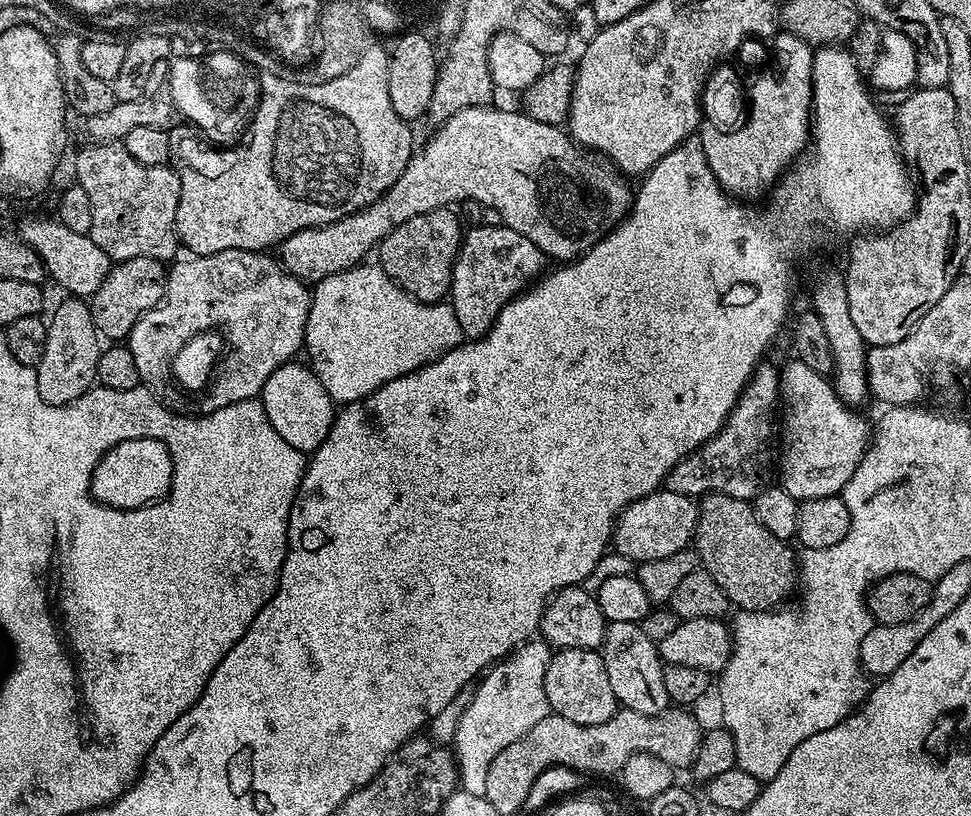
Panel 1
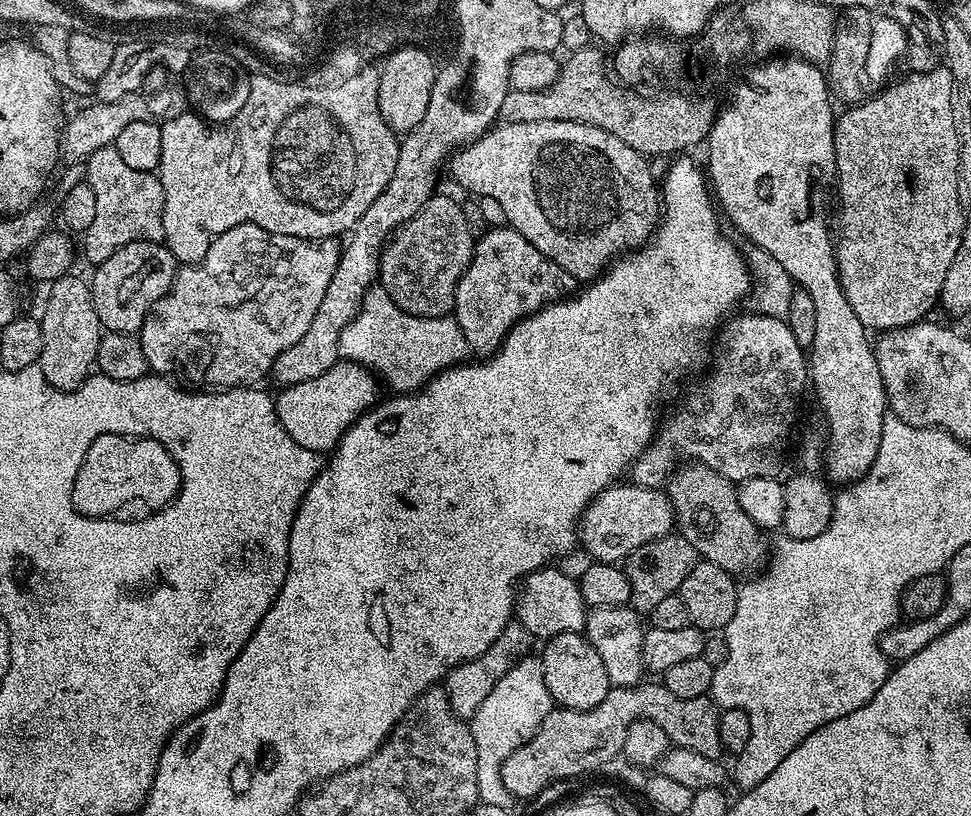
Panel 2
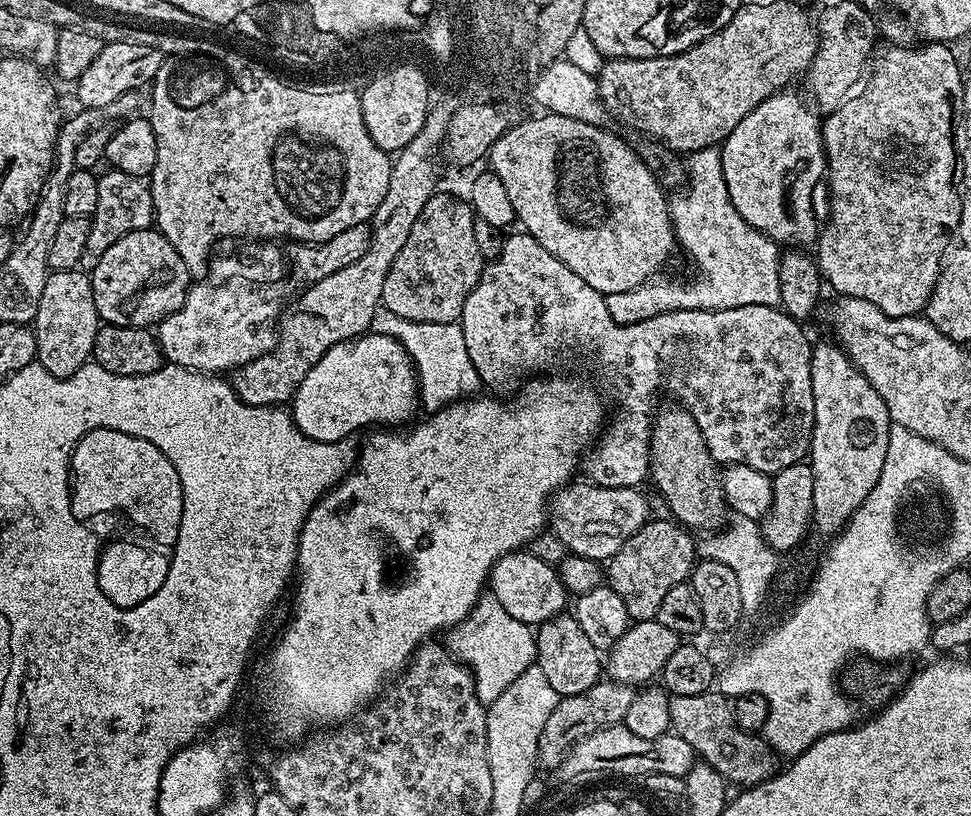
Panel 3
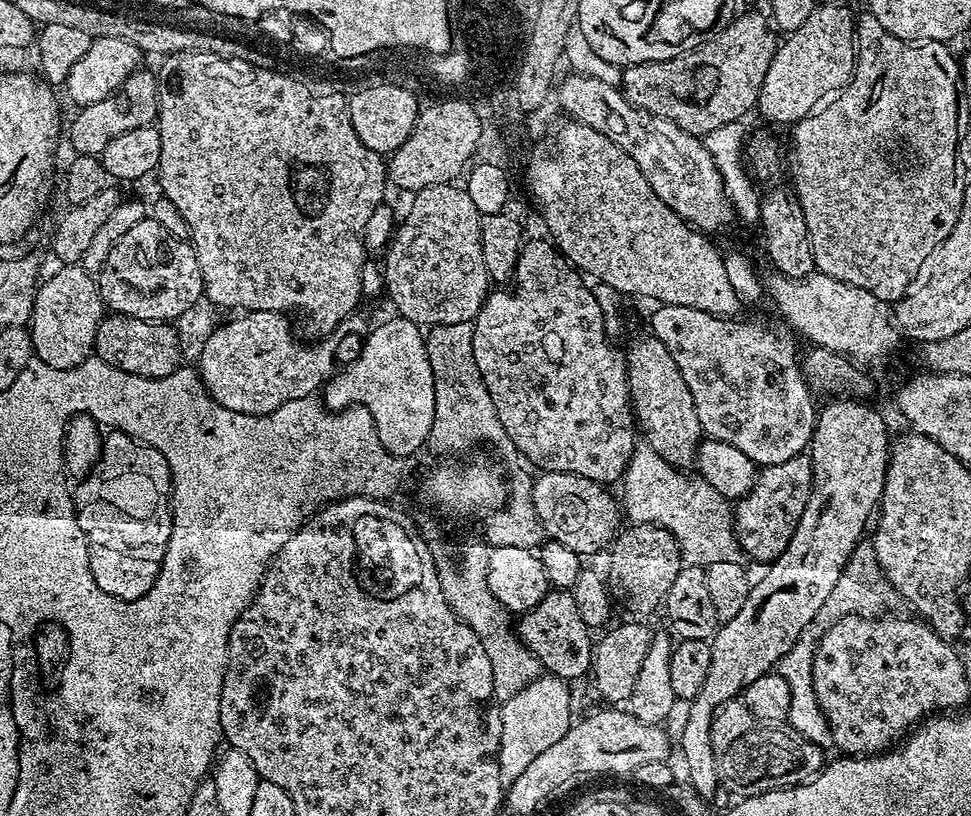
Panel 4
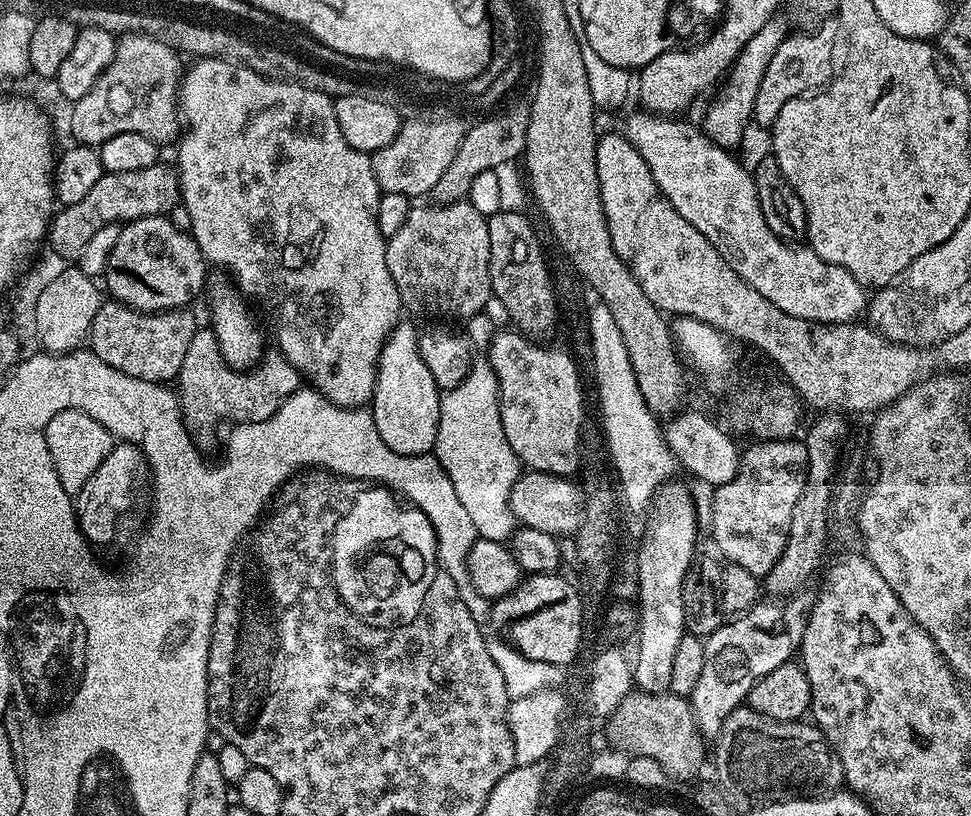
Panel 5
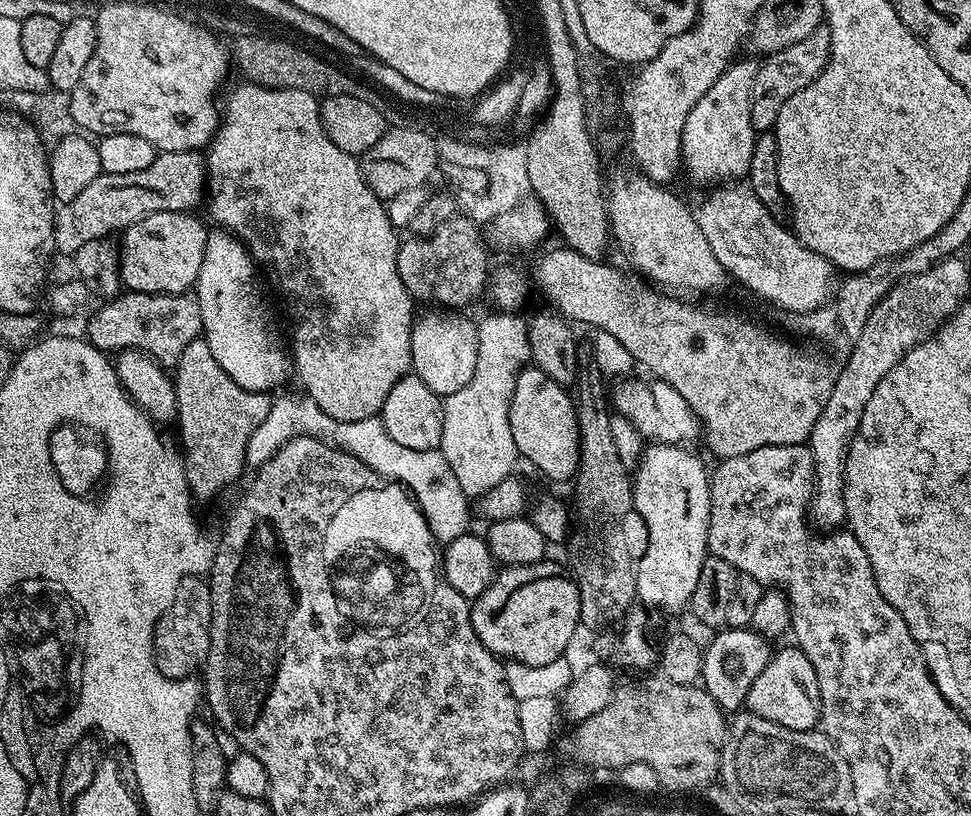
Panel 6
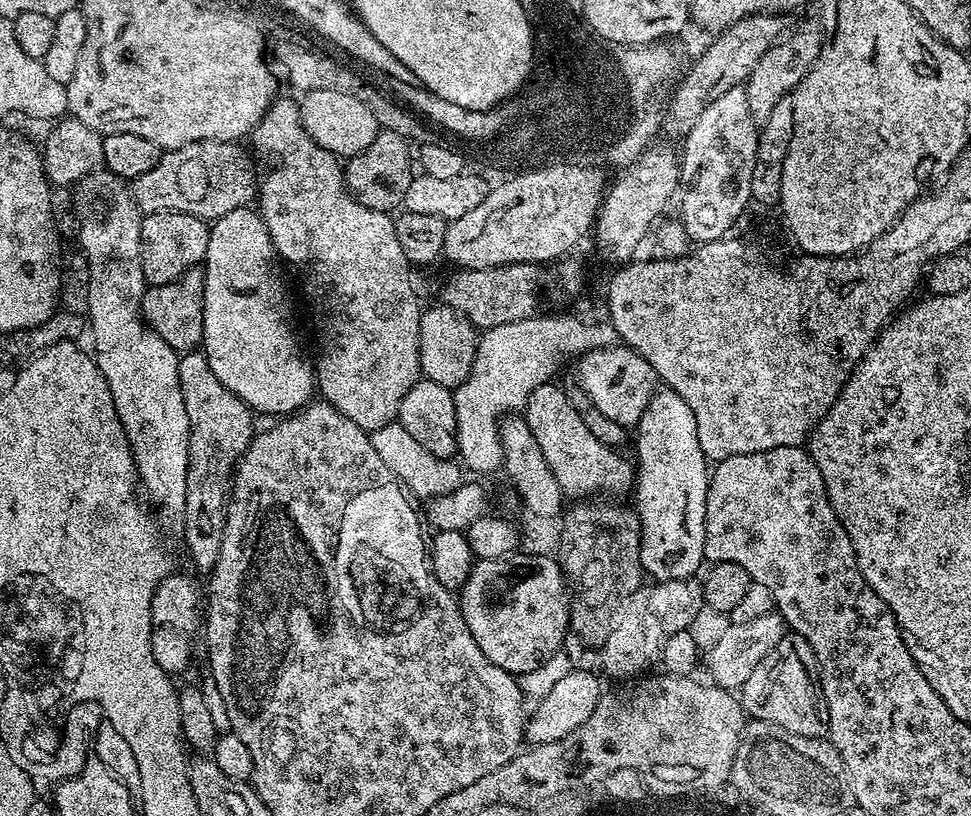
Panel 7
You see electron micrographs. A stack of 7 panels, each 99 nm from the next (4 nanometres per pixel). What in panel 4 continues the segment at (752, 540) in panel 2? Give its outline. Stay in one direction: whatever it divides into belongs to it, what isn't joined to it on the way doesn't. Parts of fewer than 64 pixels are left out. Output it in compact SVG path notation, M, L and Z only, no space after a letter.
M645 334L641 340L626 348L628 362L628 392L632 395L632 408L639 431L651 448L675 468L688 470L696 463L696 451L700 448L702 433L698 422L698 410L694 406L694 394L678 370L678 362L659 338Z

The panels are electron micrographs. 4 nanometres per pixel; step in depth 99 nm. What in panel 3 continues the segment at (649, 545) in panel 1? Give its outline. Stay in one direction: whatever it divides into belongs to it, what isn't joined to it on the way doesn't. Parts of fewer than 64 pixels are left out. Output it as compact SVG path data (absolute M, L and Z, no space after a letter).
M591 482L569 483L560 489L550 501L550 528L562 538L567 551L574 556L608 562L620 546L650 519L648 500L640 488L603 488Z

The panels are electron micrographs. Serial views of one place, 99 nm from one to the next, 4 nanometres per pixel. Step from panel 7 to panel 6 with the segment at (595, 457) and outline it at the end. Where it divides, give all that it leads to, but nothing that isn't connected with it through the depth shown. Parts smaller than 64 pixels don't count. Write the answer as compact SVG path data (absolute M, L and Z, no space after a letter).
M524 366L516 378L509 406L510 431L519 455L552 480L571 481L579 463L579 434L569 389L535 366Z

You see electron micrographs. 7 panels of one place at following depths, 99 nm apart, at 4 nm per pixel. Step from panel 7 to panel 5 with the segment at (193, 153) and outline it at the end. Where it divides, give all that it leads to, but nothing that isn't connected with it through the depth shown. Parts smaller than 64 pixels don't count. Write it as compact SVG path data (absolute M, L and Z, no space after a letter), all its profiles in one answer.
M164 162L146 166L146 170L130 170L130 174L105 172L86 193L86 198L63 205L53 215L46 240L62 258L76 262L82 254L82 246L86 246L86 242L90 242L90 238L94 238L94 234L98 234L102 226L140 220L144 216L163 216L171 213L171 208L180 203L179 175L175 167L168 165L167 168Z

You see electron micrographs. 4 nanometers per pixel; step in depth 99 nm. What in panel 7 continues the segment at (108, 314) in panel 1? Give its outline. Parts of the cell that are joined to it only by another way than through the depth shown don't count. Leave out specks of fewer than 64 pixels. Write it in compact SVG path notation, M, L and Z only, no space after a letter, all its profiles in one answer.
M149 212L140 221L140 265L149 285L169 284L186 270L203 265L209 225L181 212Z

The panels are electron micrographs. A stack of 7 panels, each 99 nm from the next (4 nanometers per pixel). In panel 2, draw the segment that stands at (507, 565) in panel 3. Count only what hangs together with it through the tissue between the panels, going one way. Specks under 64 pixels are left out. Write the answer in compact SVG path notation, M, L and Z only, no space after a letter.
M545 566L524 577L518 592L514 616L527 630L529 637L547 638L567 632L583 633L589 611L580 593L579 583L560 572L559 567Z

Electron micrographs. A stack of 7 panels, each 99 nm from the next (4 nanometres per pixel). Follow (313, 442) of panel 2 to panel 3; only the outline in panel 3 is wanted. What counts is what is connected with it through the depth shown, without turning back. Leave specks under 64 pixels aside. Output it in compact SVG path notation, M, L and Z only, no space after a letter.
M372 332L371 334L361 335L359 338L353 339L351 342L340 343L331 346L330 350L323 354L318 363L312 366L306 374L306 378L299 384L298 390L290 401L290 411L295 424L307 437L311 440L321 440L327 444L339 444L349 439L351 432L356 432L359 428L364 428L367 424L376 424L372 426L404 426L413 419L412 415L416 412L416 403L419 402L420 396L416 393L416 374L418 375L417 365L413 364L410 354L407 350L397 342L392 336L383 336L380 332Z

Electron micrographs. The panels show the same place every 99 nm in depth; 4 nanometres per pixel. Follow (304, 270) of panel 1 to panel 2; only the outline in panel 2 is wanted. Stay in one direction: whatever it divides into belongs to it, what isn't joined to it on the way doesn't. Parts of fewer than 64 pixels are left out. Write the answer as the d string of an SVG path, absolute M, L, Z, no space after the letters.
M559 120L558 122L518 122L517 124L497 123L488 129L482 136L477 136L471 142L463 145L451 157L450 168L456 175L456 180L464 188L476 192L477 197L494 198L494 202L502 205L502 210L508 219L507 227L514 229L534 250L542 250L550 262L558 262L562 270L571 274L577 282L591 282L601 275L617 258L623 257L629 250L639 250L647 245L657 224L662 219L662 196L658 191L658 181L651 176L648 169L649 161L644 153L626 146L622 138L610 134L593 124L583 124L581 120Z

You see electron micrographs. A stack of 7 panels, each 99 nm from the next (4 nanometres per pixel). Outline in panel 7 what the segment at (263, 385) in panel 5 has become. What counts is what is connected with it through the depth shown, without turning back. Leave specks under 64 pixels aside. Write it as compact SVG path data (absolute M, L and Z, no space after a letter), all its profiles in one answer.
M193 350L183 353L178 362L178 382L182 386L182 402L186 402L186 414L190 418L190 458L186 466L186 506L182 517L184 524L184 544L192 555L192 564L203 574L211 573L218 562L218 553L222 551L222 534L226 526L224 513L228 507L228 493L232 490L232 473L236 471L236 462L252 444L254 413L218 378L214 378L214 370L210 370L210 362L203 351Z

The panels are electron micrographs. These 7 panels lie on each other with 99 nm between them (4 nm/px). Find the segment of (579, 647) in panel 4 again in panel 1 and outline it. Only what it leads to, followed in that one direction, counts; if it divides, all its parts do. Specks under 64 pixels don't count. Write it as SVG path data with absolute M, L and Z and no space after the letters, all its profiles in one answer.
M591 648L553 651L550 666L546 666L546 698L549 709L555 715L570 718L570 722L578 722L582 726L606 722L618 710L601 653Z

